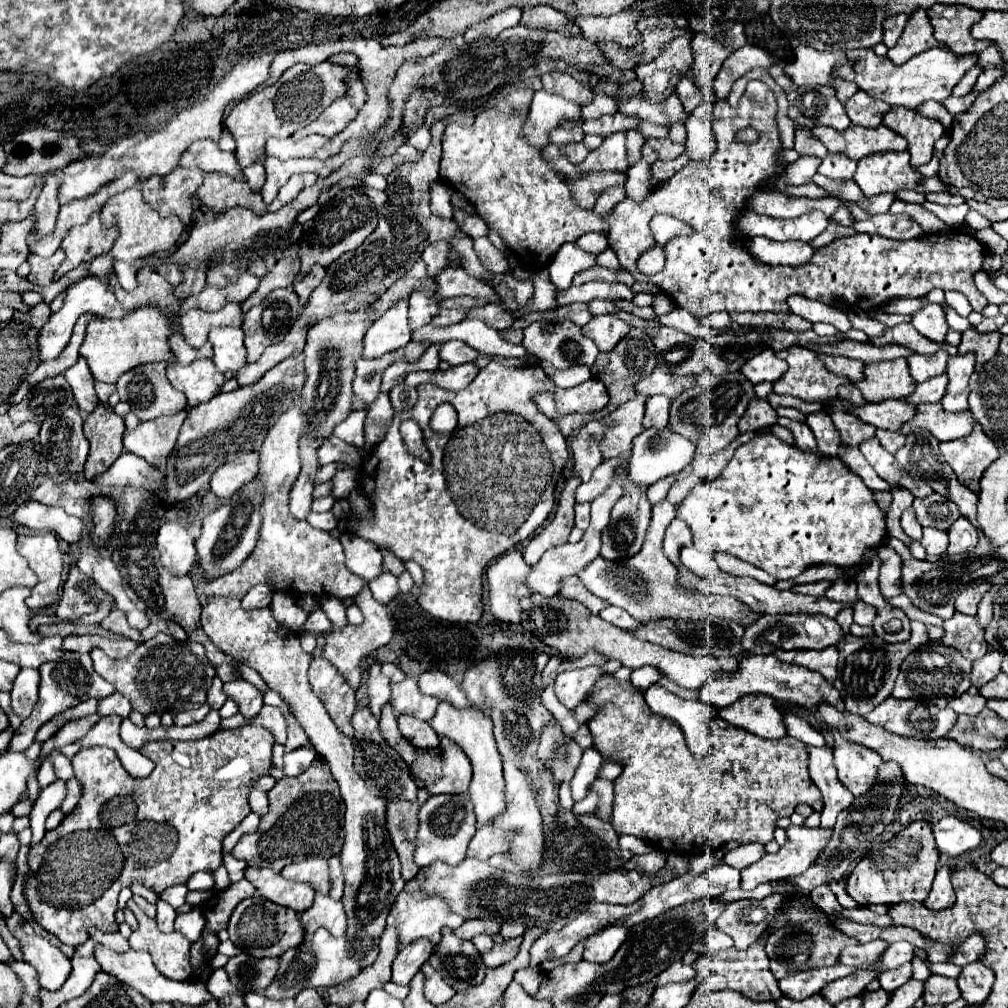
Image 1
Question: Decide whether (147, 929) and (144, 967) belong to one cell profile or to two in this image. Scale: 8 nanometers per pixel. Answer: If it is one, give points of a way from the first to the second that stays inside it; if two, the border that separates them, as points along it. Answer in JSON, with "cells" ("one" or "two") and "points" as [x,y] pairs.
{"cells":"two","points":[[131,947],[134,950],[149,952],[156,968],[166,978],[177,981],[191,980],[192,978]]}

